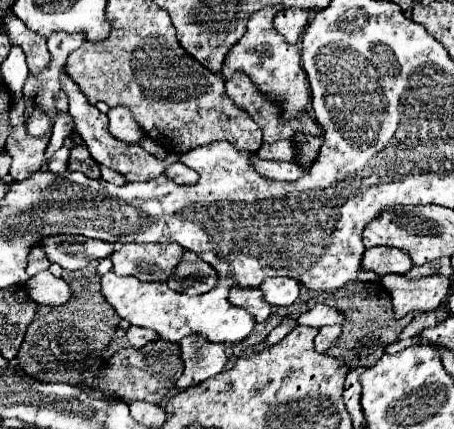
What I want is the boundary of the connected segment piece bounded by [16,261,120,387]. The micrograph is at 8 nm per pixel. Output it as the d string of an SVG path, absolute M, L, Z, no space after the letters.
M92 261L86 269L70 273L64 271L62 277L72 289L72 299L62 307L40 307L38 317L32 321L24 343L16 355L16 361L26 375L44 383L56 381L86 387L82 383L84 371L98 373L102 369L104 349L112 341L120 317L100 293L100 275L96 267L98 261Z

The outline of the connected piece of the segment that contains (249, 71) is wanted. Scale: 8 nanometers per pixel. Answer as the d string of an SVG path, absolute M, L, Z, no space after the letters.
M266 7L250 15L248 29L244 37L228 51L222 65L222 79L232 79L234 73L244 73L256 85L256 89L272 99L278 101L282 107L282 121L298 119L308 105L310 99L310 85L304 67L300 65L300 51L296 45L286 43L286 39L274 29L272 19L282 7Z

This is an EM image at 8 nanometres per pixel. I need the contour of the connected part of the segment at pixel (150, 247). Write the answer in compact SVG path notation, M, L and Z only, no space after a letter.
M128 243L112 255L116 275L132 275L140 281L168 281L180 265L184 249L176 243Z

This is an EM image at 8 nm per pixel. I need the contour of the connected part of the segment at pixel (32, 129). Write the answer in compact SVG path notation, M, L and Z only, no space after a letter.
M54 33L54 37L50 37L48 43L50 43L50 55L52 55L50 67L44 69L40 75L28 75L28 79L24 83L24 105L26 105L26 109L24 109L24 117L26 117L24 125L26 125L28 135L32 135L32 137L50 135L56 115L68 111L68 97L66 97L66 93L64 93L64 89L60 85L60 77L64 75L68 55L82 45L82 37L68 37L66 33Z

